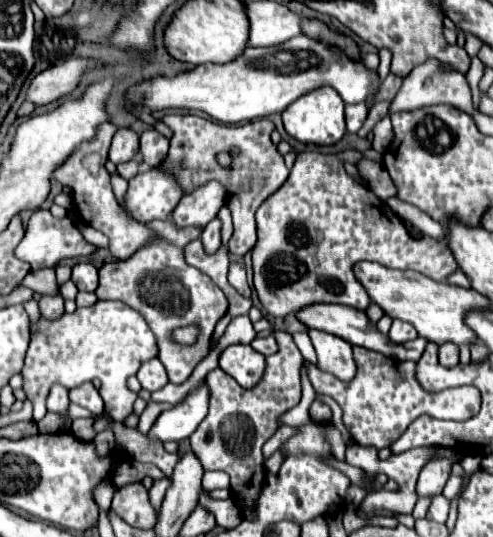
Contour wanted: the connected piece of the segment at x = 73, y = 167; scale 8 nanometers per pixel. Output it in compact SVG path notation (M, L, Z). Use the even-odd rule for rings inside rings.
M107 122L107 126L103 126L103 130L99 130L99 138L95 142L91 142L91 146L83 146L83 150L79 150L79 154L75 154L75 158L71 162L67 162L67 166L61 166L55 172L55 178L63 186L71 188L73 206L75 206L77 214L81 216L81 220L85 224L89 224L91 228L103 232L109 238L109 252L117 260L125 260L135 250L139 250L139 246L143 246L149 240L151 232L143 224L129 220L113 196L105 162L107 162L107 150L109 150L109 144L111 144L111 138L115 132L117 132L117 126ZM93 144L97 144L97 146L93 146Z

